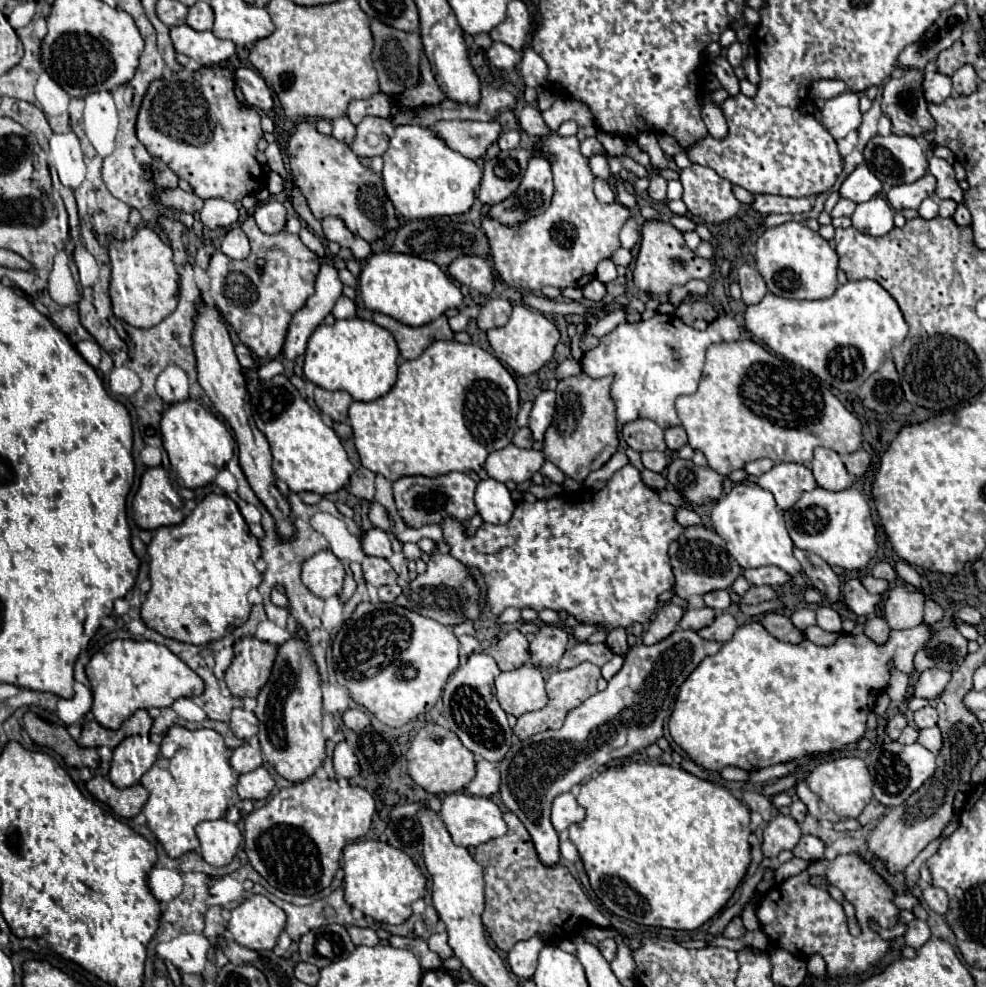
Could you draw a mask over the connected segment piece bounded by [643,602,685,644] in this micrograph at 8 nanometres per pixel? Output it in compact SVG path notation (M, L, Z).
M667 602L665 606L661 606L657 610L655 618L649 622L647 632L643 634L643 644L655 644L655 642L667 638L671 632L675 632L683 612L685 612L685 608L677 606L673 602Z

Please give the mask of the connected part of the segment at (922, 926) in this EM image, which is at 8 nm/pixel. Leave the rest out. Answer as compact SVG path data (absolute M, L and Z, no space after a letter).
M913 920L913 922L909 922L909 930L907 930L907 934L905 934L905 942L911 946L911 948L921 948L927 940L931 938L931 932L929 932L929 926L927 926L927 922L923 922L923 920Z

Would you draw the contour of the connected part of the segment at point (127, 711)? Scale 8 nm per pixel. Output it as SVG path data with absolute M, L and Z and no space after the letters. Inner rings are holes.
M113 640L93 654L85 672L95 698L91 708L93 718L111 730L117 730L139 708L167 708L181 696L193 698L203 694L199 674L187 668L167 646L149 640Z

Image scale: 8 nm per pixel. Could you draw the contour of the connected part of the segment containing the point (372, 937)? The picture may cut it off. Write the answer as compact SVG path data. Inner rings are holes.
M351 926L351 928L347 928L347 932L349 932L349 936L351 936L351 940L353 940L355 946L359 946L359 944L365 944L365 946L377 946L377 944L379 944L379 938L377 938L377 934L375 934L371 928Z

